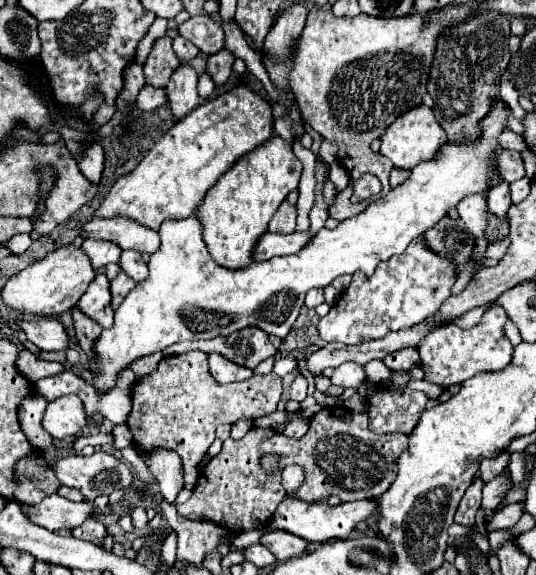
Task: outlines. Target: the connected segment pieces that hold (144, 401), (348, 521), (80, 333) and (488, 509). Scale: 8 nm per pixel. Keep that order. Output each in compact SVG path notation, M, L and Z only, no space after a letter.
M193 350L177 356L165 356L151 378L143 378L133 384L133 410L127 418L127 426L137 450L153 452L157 448L165 448L177 452L183 462L183 488L193 490L199 478L197 466L215 440L215 428L219 424L235 424L243 418L255 420L257 416L271 414L275 412L279 398L281 378L275 372L265 376L255 374L249 380L221 386L209 374L207 354Z
M289 464L281 470L281 480L283 480L283 488L287 492L287 498L283 498L283 502L277 506L277 510L273 512L273 516L269 518L269 528L271 530L285 530L289 534L295 534L307 542L329 542L331 538L347 538L349 532L361 522L367 520L375 510L377 504L371 500L365 502L341 502L339 506L329 506L327 502L301 502L297 497L297 491L304 481L304 472L301 466Z
M73 306L71 310L73 314L73 322L75 322L75 336L79 340L79 346L83 348L83 352L93 358L93 352L91 352L91 344L93 344L93 338L97 338L97 334L101 334L101 326L97 322L93 322L89 316L85 316L77 306Z
M503 470L499 476L495 476L491 482L487 482L483 488L483 504L481 504L485 514L491 514L501 504L501 500L505 498L505 494L511 488L513 488L513 478L511 478L509 470Z

